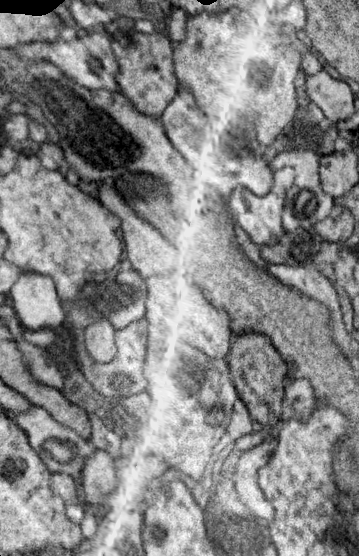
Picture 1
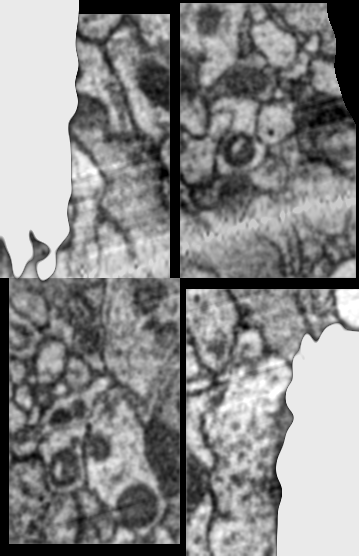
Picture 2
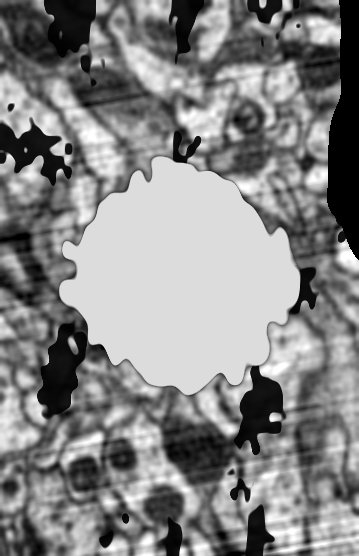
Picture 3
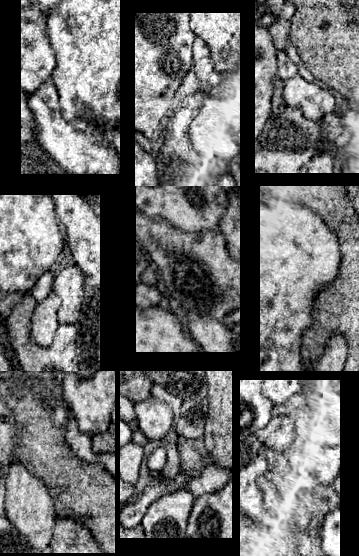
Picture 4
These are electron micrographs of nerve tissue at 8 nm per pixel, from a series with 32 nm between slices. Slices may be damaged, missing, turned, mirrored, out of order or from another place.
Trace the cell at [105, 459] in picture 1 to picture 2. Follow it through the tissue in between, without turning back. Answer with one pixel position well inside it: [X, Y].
[50, 360]

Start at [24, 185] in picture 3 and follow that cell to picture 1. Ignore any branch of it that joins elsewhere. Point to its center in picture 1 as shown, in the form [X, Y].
[53, 229]

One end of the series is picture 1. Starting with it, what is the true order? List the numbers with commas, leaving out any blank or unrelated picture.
1, 2, 3, 4

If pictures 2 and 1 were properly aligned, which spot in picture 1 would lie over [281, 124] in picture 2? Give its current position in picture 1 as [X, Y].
[344, 175]

